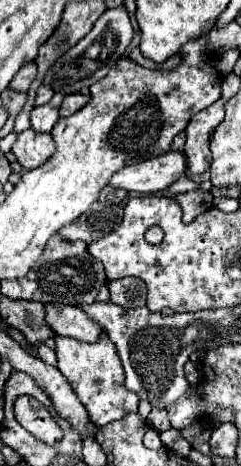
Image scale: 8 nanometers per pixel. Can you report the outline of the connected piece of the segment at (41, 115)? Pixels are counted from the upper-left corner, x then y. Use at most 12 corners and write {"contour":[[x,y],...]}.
{"contour":[[66,93],[32,111],[32,129],[48,133],[60,119]]}

